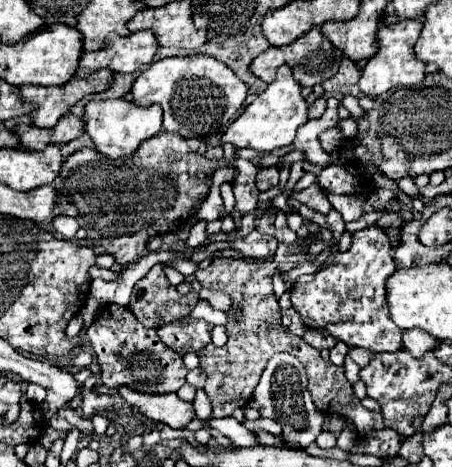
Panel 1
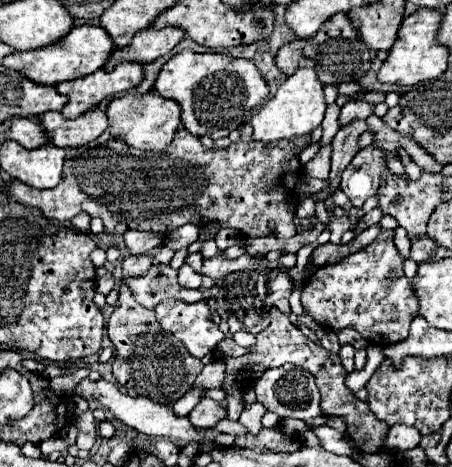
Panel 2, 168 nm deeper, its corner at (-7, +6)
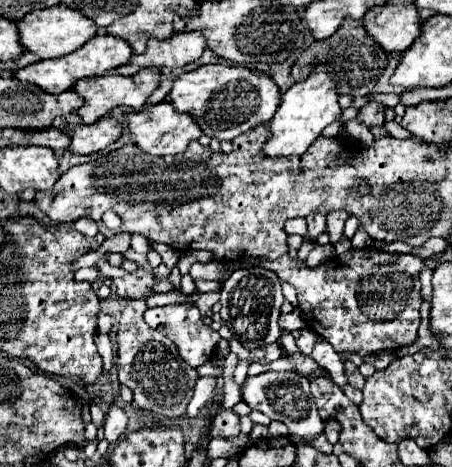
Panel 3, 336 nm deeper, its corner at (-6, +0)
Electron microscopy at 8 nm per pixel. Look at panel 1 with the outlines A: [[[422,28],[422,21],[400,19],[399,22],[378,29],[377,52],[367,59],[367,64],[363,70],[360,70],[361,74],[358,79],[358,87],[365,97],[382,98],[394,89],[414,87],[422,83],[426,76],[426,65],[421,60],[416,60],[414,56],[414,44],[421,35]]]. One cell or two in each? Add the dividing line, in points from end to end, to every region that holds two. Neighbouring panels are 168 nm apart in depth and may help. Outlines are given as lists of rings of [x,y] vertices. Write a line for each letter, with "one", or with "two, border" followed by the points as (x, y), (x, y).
A: one

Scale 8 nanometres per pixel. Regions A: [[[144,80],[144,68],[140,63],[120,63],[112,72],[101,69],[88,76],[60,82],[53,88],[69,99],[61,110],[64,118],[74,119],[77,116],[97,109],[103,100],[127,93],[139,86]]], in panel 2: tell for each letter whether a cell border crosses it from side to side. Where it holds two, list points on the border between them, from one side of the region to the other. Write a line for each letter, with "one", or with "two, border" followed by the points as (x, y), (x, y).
A: one

